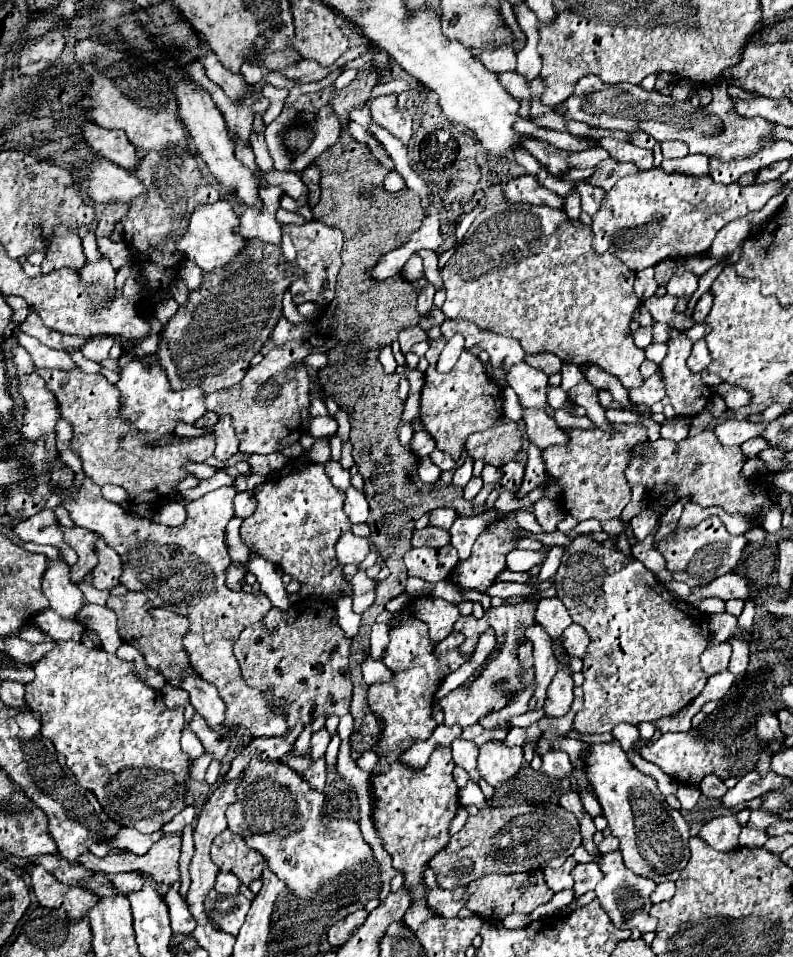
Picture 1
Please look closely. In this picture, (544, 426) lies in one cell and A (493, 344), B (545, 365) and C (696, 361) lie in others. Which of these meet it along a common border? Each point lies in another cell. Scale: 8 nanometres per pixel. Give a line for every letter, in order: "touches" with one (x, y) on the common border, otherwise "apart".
A: apart
B: apart
C: apart

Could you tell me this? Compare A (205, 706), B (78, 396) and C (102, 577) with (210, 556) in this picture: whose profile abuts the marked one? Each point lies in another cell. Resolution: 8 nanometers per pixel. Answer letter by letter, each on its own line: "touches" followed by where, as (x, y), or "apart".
A: touches (218, 694)
B: touches (93, 481)
C: touches (116, 552)

